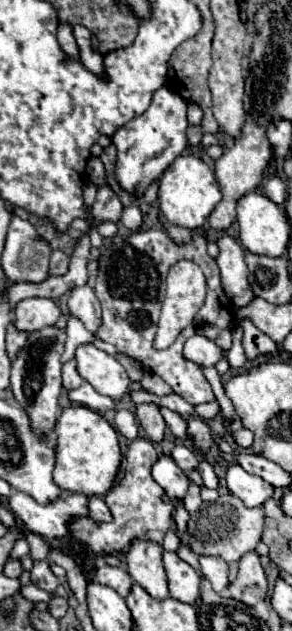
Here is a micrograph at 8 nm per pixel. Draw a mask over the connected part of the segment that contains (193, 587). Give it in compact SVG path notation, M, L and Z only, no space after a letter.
M164 551L164 569L168 575L170 597L182 603L194 605L200 597L200 575L194 567L190 567L178 553Z

